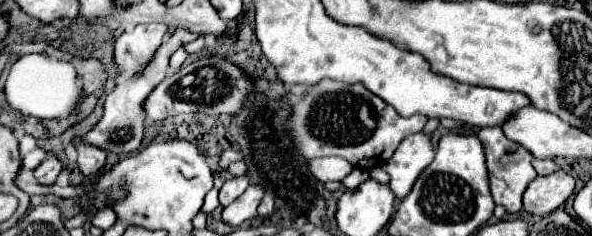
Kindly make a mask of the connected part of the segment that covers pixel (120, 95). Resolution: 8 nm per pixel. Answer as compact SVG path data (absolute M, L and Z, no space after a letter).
M175 29L171 33L171 37L157 49L159 53L151 59L151 65L145 67L145 71L141 71L141 75L137 79L123 79L119 81L119 85L115 87L113 93L107 95L105 99L105 113L101 117L101 121L85 135L85 141L101 147L105 151L113 151L117 155L127 155L127 153L135 153L143 141L143 129L145 129L145 113L141 111L141 103L145 101L145 95L149 95L151 89L155 89L163 79L165 79L165 69L169 65L169 57L173 51L177 51L183 43L189 43L197 39L197 35L185 31L185 29Z

